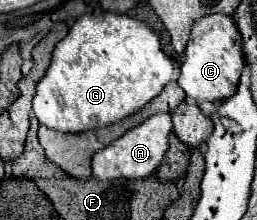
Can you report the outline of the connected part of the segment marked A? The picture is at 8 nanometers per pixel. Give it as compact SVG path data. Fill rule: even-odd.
M170 114L152 116L138 128L130 130L126 136L114 140L114 144L110 144L110 148L104 148L102 152L98 152L98 156L94 156L94 160L92 160L94 178L96 180L118 180L118 178L144 180L144 178L148 178L150 174L154 174L158 170L158 166L164 160L164 154L168 150L170 132L172 132Z

